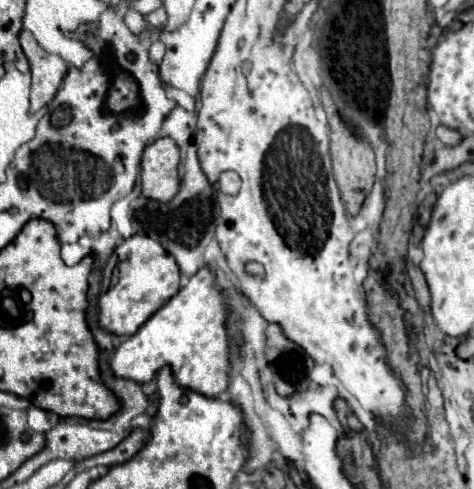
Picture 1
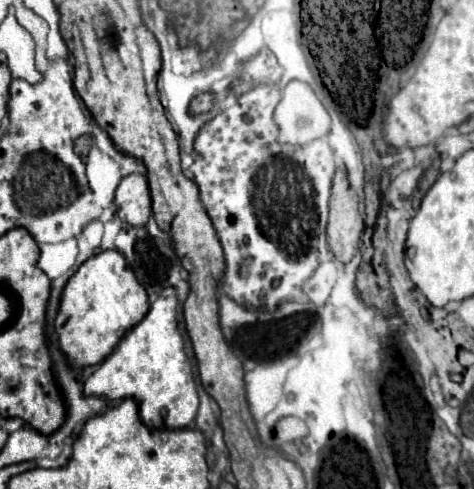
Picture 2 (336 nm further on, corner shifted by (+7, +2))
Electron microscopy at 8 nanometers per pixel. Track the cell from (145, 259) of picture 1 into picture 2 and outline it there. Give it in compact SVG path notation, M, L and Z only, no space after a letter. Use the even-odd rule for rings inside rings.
M105 250L85 260L65 284L55 318L55 332L67 364L79 370L105 360L121 336L133 328L147 314L147 310L147 292L137 282L121 252Z

